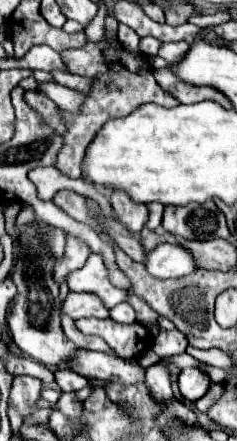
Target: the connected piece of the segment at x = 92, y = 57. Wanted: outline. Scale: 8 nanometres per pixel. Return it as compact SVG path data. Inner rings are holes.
M108 16L106 18L106 30L108 30L108 38L102 38L98 42L86 40L86 44L78 50L64 50L60 52L62 62L66 66L66 70L70 74L78 74L78 76L86 76L92 80L92 88L86 92L86 100L80 106L80 114L72 114L72 112L64 112L62 110L62 118L64 118L64 126L66 126L66 134L62 150L58 152L56 158L56 168L68 176L68 178L80 178L80 160L84 156L84 150L88 146L88 142L94 138L94 134L98 132L98 128L110 120L110 118L120 118L130 114L136 106L146 104L146 102L154 102L158 106L164 108L172 108L178 106L178 100L172 98L168 92L164 92L152 72L150 62L140 56L134 54L130 50L126 50L118 38L116 38L116 18Z

